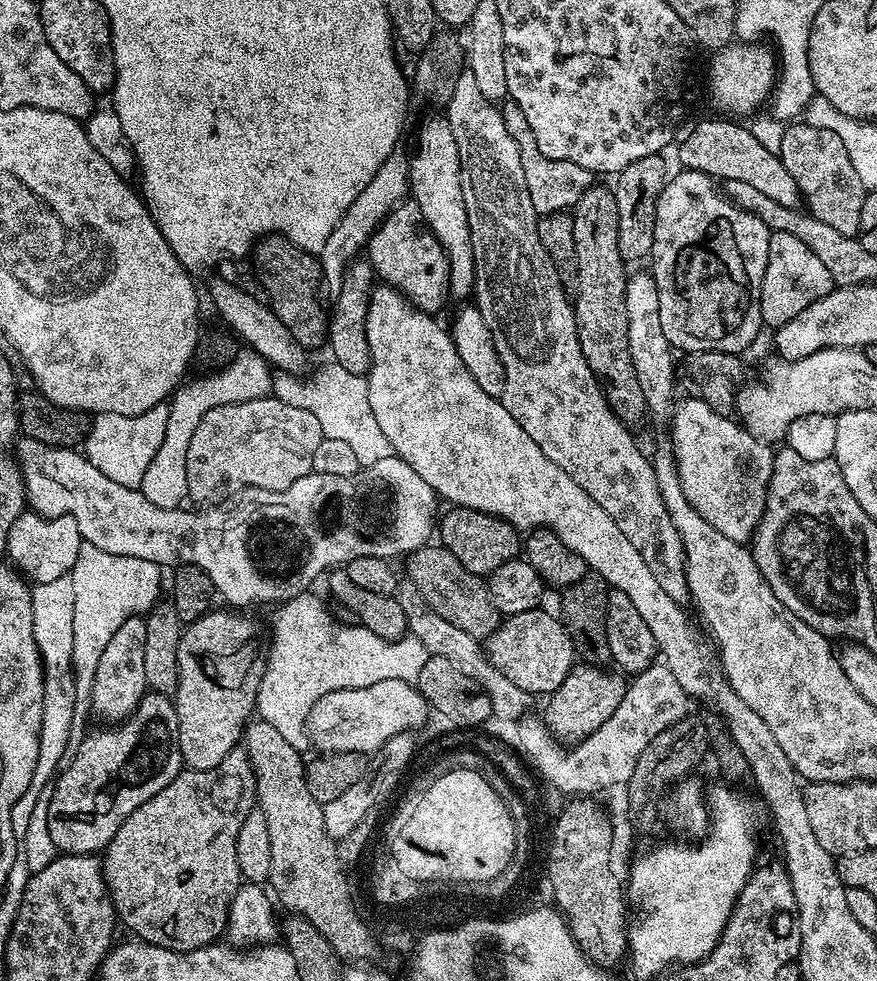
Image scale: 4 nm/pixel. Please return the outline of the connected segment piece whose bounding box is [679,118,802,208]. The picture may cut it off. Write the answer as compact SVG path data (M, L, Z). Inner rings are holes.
M732 118L720 119L724 120L704 120L701 124L694 125L692 133L684 141L679 141L679 167L690 172L701 172L717 182L747 182L761 194L767 194L773 202L790 208L797 207L802 200L800 191L794 178L790 178L787 173L786 166L782 166L779 155L766 150L766 146L762 146L762 142L754 138L748 126Z

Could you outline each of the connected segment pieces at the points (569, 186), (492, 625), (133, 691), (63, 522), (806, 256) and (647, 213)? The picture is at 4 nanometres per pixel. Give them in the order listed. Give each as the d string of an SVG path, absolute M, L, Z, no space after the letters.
M511 98L503 101L500 113L506 122L506 130L510 130L510 138L514 138L514 146L518 146L518 158L522 158L522 174L526 174L526 190L530 190L530 202L536 213L548 216L551 212L568 212L575 208L578 198L582 198L582 194L586 194L586 190L593 187L593 172L575 162L546 158L546 154L538 150L538 142L534 142L534 130L530 130L526 114L518 110Z
M429 542L423 548L418 548L414 552L407 553L408 576L407 583L416 587L418 594L426 598L428 605L446 622L458 626L458 630L466 630L473 638L483 641L496 627L499 626L502 619L497 612L494 602L490 602L488 585L485 577L476 576L450 550L446 550L439 543Z
M143 615L131 616L126 618L126 622L122 622L122 626L118 626L118 630L114 630L114 635L110 638L110 642L106 642L106 650L102 650L102 658L98 658L98 670L94 670L94 686L92 687L92 711L93 717L97 716L100 722L108 726L115 726L121 720L134 711L140 705L140 699L144 697L145 692L149 691L148 683L146 682L146 619Z
M25 510L10 528L6 556L7 559L13 560L11 563L15 565L21 576L31 581L33 585L38 585L42 582L54 582L54 578L69 575L74 562L78 562L81 543L78 523L74 518L70 516L49 518Z
M773 232L770 238L770 254L766 258L766 274L762 274L762 294L760 295L760 318L769 329L775 330L790 322L790 318L798 318L806 306L814 306L818 298L822 298L828 292L832 291L834 285L830 278L830 270L818 257L811 252L794 234L785 232Z
M663 155L638 158L638 162L630 162L630 166L626 166L615 177L616 185L614 185L614 191L616 201L618 202L618 250L625 262L640 260L643 256L645 259L652 251L652 243L654 242L654 214L658 206L658 194L662 194L665 184L670 179L668 164L664 159Z

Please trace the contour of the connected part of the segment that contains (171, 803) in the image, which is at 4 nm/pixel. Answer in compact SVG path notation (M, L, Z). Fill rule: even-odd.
M240 746L230 750L230 754L226 754L226 758L222 758L222 762L210 770L181 770L170 782L170 786L166 786L166 790L154 794L154 798L150 798L150 802L142 802L142 806L138 806L138 810L134 810L134 814L130 814L130 818L126 818L126 822L122 822L122 826L118 826L114 838L110 838L107 848L102 852L104 881L108 887L112 905L116 908L119 923L123 927L125 924L132 931L129 933L135 939L145 940L154 946L162 946L166 950L175 952L189 952L204 948L208 944L217 943L225 935L228 926L228 911L232 900L236 897L236 892L242 887L242 877L238 870L238 850L236 849L238 830L242 830L242 822L246 822L246 814L254 811L255 804L256 775L247 752Z

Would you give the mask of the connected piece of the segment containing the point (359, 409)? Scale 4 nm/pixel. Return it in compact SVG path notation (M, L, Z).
M334 362L327 363L309 380L303 380L305 377L300 374L280 372L273 379L272 392L282 402L298 406L298 410L310 410L310 414L318 418L324 438L342 438L342 442L353 448L362 466L382 462L382 458L393 455L393 450L386 434L382 434L382 426L378 426L378 418L374 418L374 410L370 410L367 379L350 374L350 370L342 370L342 366Z

